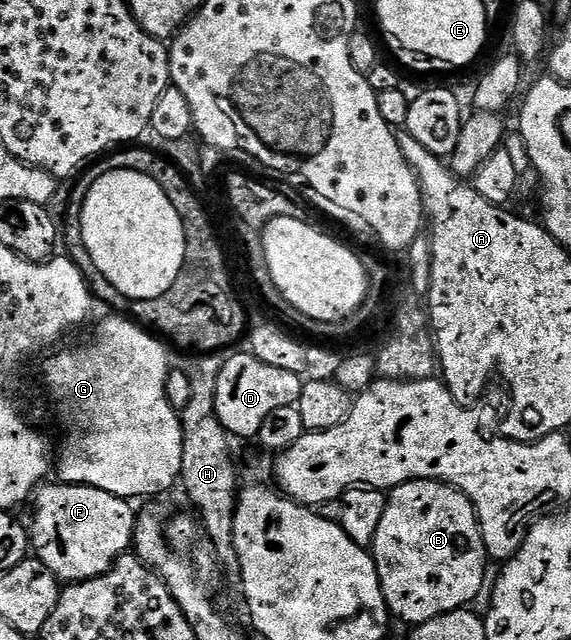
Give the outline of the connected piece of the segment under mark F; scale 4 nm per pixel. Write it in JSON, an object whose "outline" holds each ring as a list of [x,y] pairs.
{"outline":[[[46,481],[39,486],[36,494],[33,496],[32,504],[34,503],[34,524],[29,524],[28,538],[33,554],[36,558],[50,570],[55,577],[57,577],[63,584],[69,585],[71,583],[83,583],[89,579],[100,577],[104,573],[108,573],[108,569],[116,562],[120,556],[127,554],[131,550],[134,542],[134,524],[136,522],[136,511],[131,500],[121,499],[112,493],[104,493],[104,489],[96,489],[95,487],[85,487],[82,483],[64,483],[61,481]]]}

